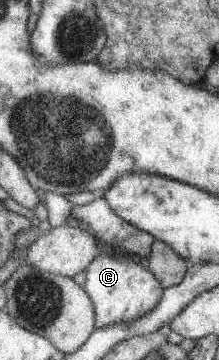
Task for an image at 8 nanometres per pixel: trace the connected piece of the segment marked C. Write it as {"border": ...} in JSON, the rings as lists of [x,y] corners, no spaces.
{"border":[[[100,252],[84,270],[86,279],[83,290],[91,299],[94,308],[95,329],[105,328],[109,324],[127,324],[155,308],[162,286],[149,269],[143,268],[137,260],[125,254]]]}

